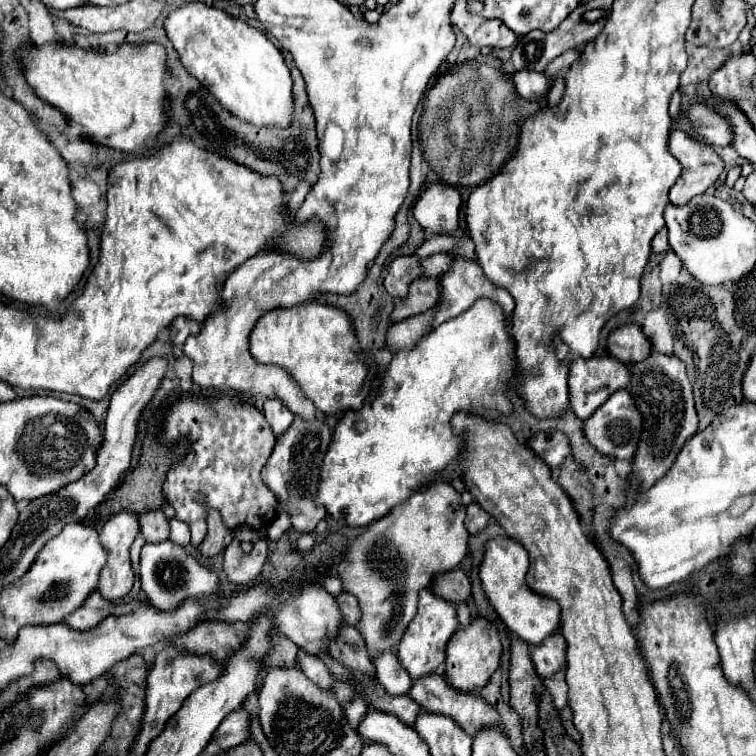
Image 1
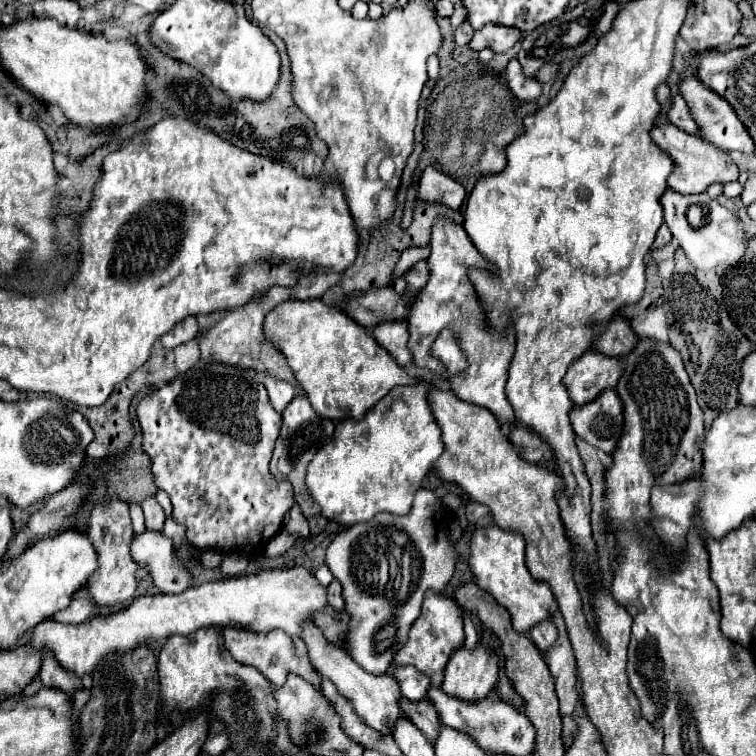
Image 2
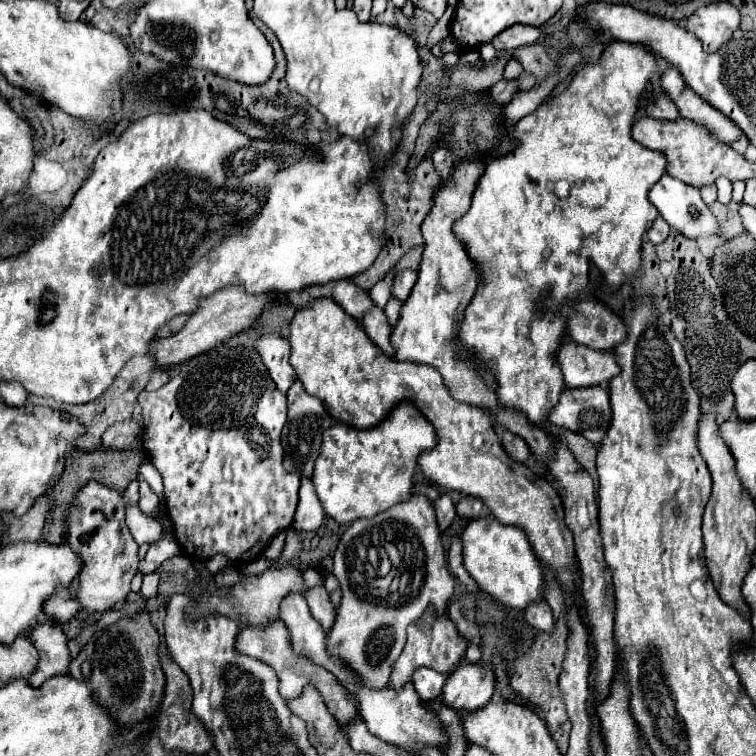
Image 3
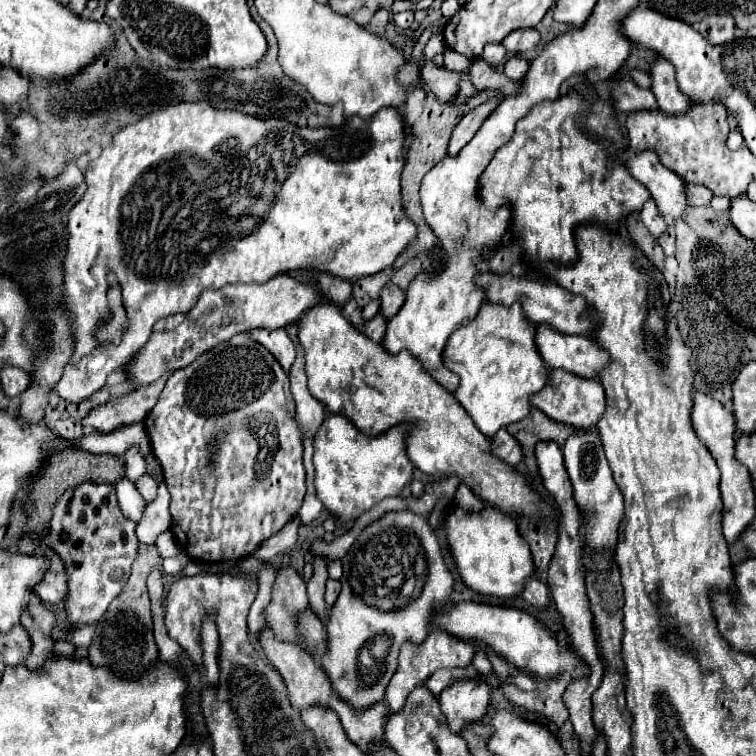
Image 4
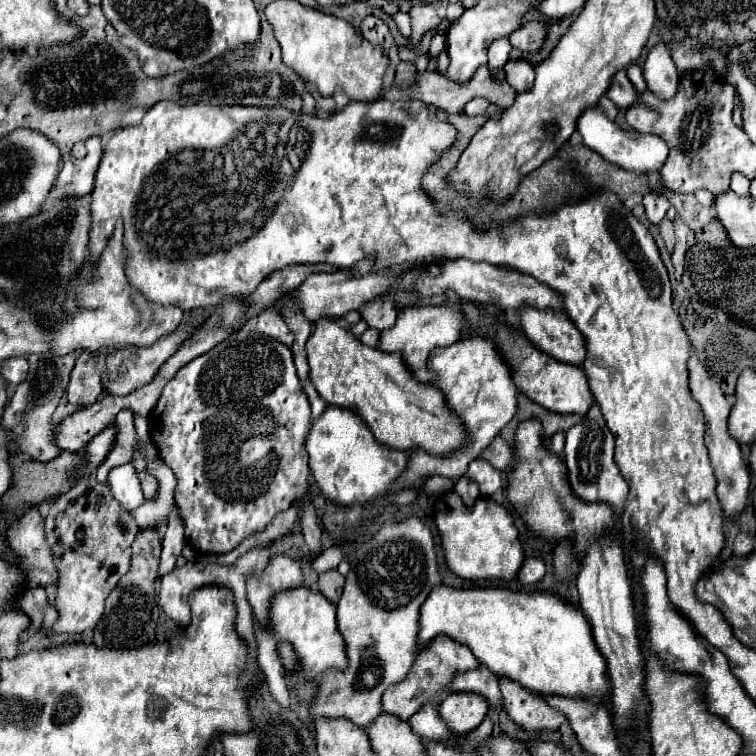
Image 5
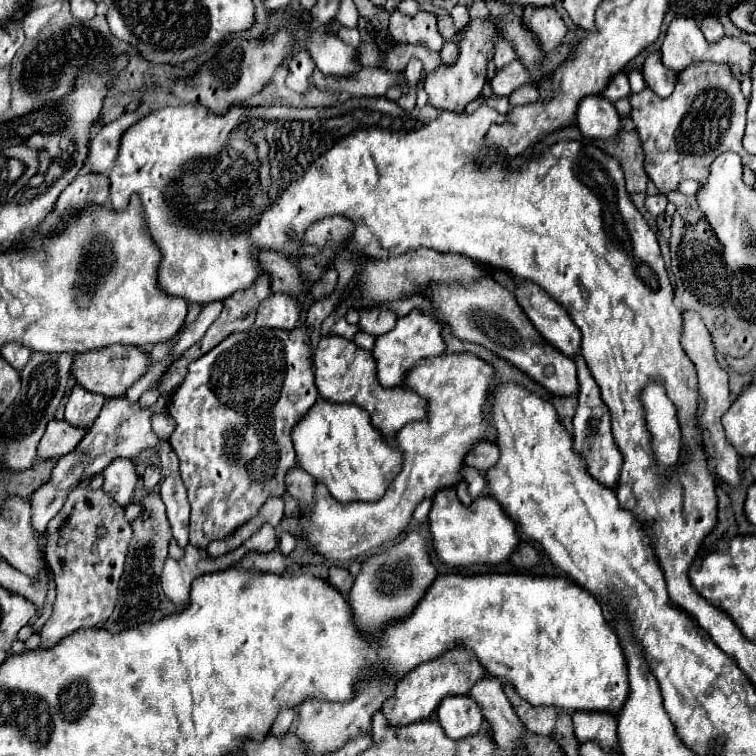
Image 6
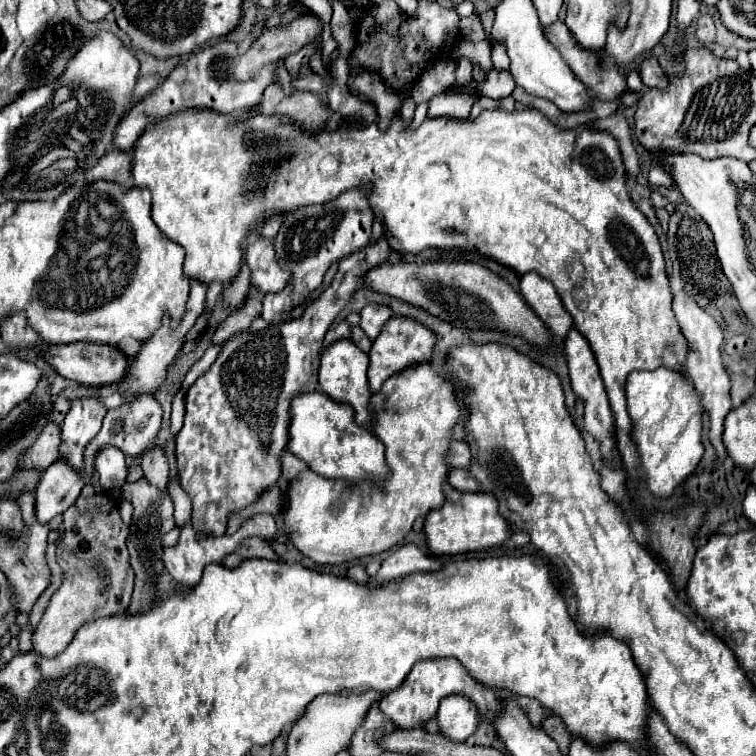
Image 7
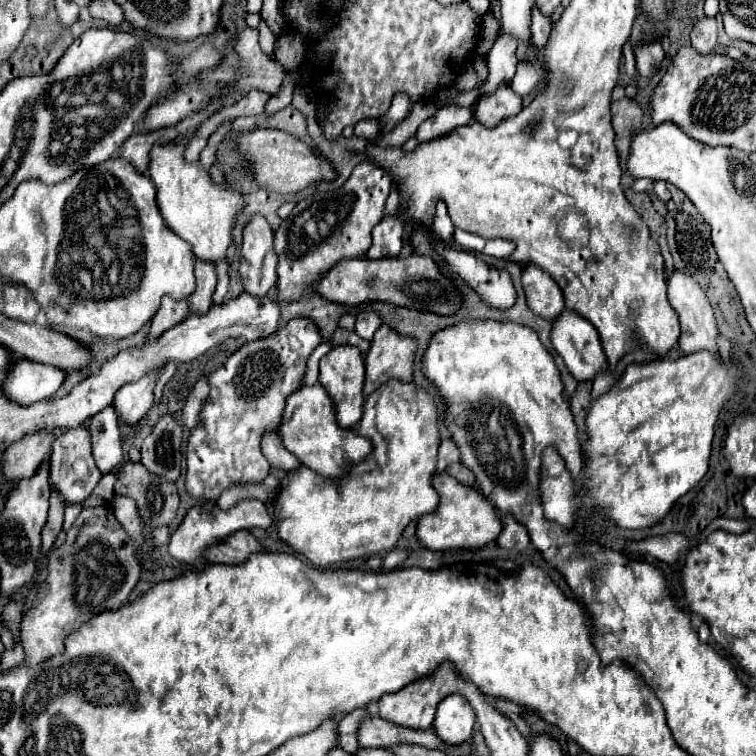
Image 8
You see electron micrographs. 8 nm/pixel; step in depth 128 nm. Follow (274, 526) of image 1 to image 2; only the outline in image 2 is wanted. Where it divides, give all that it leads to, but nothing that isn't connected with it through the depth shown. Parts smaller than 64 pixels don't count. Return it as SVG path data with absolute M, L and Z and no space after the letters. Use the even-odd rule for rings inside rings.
M294 505L288 512L283 521L284 530L290 534L298 534L302 538L310 536L308 521L300 512L298 505Z

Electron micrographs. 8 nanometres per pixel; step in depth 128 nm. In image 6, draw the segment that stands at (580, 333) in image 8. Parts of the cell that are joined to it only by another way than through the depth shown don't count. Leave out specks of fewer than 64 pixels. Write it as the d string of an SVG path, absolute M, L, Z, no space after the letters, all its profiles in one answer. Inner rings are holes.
M580 354L576 356L576 364L578 364L580 392L578 392L578 410L572 418L572 424L574 424L574 452L586 462L586 470L596 482L600 482L602 486L614 490L616 484L618 484L618 478L620 478L622 454L616 448L616 442L614 442L612 432L610 432L610 412L608 412L608 406L602 402L600 390L598 390L594 378L590 376L590 370L582 362Z

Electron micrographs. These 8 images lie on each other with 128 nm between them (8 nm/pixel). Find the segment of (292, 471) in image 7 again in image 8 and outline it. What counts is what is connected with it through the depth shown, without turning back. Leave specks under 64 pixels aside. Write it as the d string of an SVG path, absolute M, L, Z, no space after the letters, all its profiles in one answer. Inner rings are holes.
M264 434L262 452L272 462L274 468L280 468L284 472L292 472L292 470L296 470L300 466L300 460L282 446L278 434Z

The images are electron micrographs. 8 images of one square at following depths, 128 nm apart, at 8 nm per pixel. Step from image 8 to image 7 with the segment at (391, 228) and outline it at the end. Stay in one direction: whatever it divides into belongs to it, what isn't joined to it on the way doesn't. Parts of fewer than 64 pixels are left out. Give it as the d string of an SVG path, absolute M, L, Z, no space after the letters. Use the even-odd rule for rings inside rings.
M378 240L376 244L368 244L366 248L346 256L340 266L338 266L338 272L332 280L332 284L320 294L318 300L314 300L306 312L296 318L296 320L288 320L288 322L282 322L282 324L276 324L272 328L266 328L266 330L260 330L260 332L238 332L234 336L230 336L226 342L222 342L222 350L216 358L216 362L210 366L208 372L204 372L186 392L186 416L184 416L184 428L178 432L176 436L176 464L178 464L178 474L180 474L180 484L182 488L186 490L186 494L190 496L192 500L192 526L194 530L198 532L204 532L208 536L224 536L226 532L226 524L228 524L228 516L234 514L234 512L240 512L248 506L252 506L264 490L272 488L278 478L280 478L280 456L286 452L288 448L288 426L290 426L290 404L292 400L298 396L298 394L308 394L308 392L314 392L314 382L316 382L316 374L318 374L318 364L320 364L320 348L322 348L322 340L324 340L324 334L328 332L328 328L332 326L334 318L338 316L338 312L352 300L354 292L360 290L364 286L364 278L366 278L366 272L374 270L374 266L382 266L386 262L386 256L388 256L388 250L390 246L386 246L386 240Z

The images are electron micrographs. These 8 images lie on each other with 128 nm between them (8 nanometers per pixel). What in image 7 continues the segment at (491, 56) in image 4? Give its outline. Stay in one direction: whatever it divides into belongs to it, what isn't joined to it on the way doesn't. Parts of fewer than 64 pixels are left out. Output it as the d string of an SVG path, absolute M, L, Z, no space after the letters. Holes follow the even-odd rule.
M498 42L492 44L492 62L494 62L496 70L508 70L508 66L510 66L506 48L502 44L498 44Z

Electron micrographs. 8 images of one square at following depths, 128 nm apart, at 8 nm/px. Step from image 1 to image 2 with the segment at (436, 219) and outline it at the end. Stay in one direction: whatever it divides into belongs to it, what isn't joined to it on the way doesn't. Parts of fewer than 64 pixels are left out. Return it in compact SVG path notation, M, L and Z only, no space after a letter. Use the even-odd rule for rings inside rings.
M426 168L420 180L418 200L426 204L442 204L450 210L458 210L466 198L462 184L454 182L436 168Z

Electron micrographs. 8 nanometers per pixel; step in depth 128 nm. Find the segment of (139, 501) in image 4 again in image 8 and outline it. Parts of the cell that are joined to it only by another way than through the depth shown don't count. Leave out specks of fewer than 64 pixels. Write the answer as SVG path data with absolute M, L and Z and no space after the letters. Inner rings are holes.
M106 406L102 412L90 418L92 454L102 474L116 472L122 462L122 440L118 430L118 412L114 406Z

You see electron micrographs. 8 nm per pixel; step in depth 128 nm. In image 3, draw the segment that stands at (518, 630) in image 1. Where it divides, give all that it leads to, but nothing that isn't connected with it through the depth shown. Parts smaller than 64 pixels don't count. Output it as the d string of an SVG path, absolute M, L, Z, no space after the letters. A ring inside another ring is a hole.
M494 516L478 518L470 520L460 538L464 544L464 566L468 574L478 588L488 592L496 602L514 610L526 610L530 604L544 600L542 566L536 560L526 534L518 526L504 526Z

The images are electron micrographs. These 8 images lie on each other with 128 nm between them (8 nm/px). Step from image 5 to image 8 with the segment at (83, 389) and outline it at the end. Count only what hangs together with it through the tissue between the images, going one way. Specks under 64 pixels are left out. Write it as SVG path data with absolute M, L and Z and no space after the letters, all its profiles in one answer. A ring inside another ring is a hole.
M82 422L80 426L72 428L72 430L64 430L60 438L56 438L56 442L52 444L52 456L50 456L50 482L60 490L60 494L64 496L66 504L72 502L82 502L86 500L92 490L96 488L96 484L100 482L102 474L96 468L96 462L92 458L92 450L90 450L90 430L88 430L88 422Z

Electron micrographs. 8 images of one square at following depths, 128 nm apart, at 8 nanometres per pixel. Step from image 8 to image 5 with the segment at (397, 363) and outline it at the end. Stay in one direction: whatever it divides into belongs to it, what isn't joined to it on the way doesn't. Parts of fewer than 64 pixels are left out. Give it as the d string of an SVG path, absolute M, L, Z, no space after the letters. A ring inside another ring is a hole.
M438 304L438 306L408 306L398 312L396 324L388 330L382 330L380 350L400 352L404 362L412 370L414 378L420 382L436 382L438 376L428 368L428 354L440 344L454 344L460 340L460 334L466 326L466 316L458 306Z

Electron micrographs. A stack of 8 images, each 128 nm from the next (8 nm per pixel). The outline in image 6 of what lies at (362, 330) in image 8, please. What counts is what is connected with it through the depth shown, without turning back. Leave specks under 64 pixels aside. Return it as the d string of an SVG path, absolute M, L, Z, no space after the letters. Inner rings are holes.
M378 306L378 310L362 310L362 314L360 314L362 330L368 334L374 334L374 336L390 332L396 326L396 320L398 320L398 316L392 310L388 310L386 306Z

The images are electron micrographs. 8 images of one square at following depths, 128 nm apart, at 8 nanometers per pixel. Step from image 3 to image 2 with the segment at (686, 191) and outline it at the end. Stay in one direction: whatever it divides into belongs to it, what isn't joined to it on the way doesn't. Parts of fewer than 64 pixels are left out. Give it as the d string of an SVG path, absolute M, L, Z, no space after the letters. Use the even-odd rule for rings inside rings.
M666 190L660 198L664 208L664 221L668 225L672 236L678 240L678 246L684 250L692 266L700 272L716 270L716 268L732 268L736 266L748 248L748 238L744 234L744 224L736 214L726 210L716 200L708 198L706 194L681 195L673 190ZM696 208L696 216L690 216L690 210ZM670 218L674 222L670 222ZM676 224L676 226L672 226ZM720 236L720 238L718 238Z

